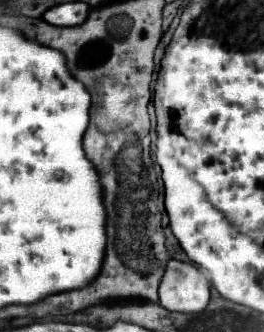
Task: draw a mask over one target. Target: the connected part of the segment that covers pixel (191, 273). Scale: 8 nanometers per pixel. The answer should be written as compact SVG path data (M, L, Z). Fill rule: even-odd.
M167 260L159 284L159 304L169 312L201 312L209 304L209 290L209 280L197 266Z

